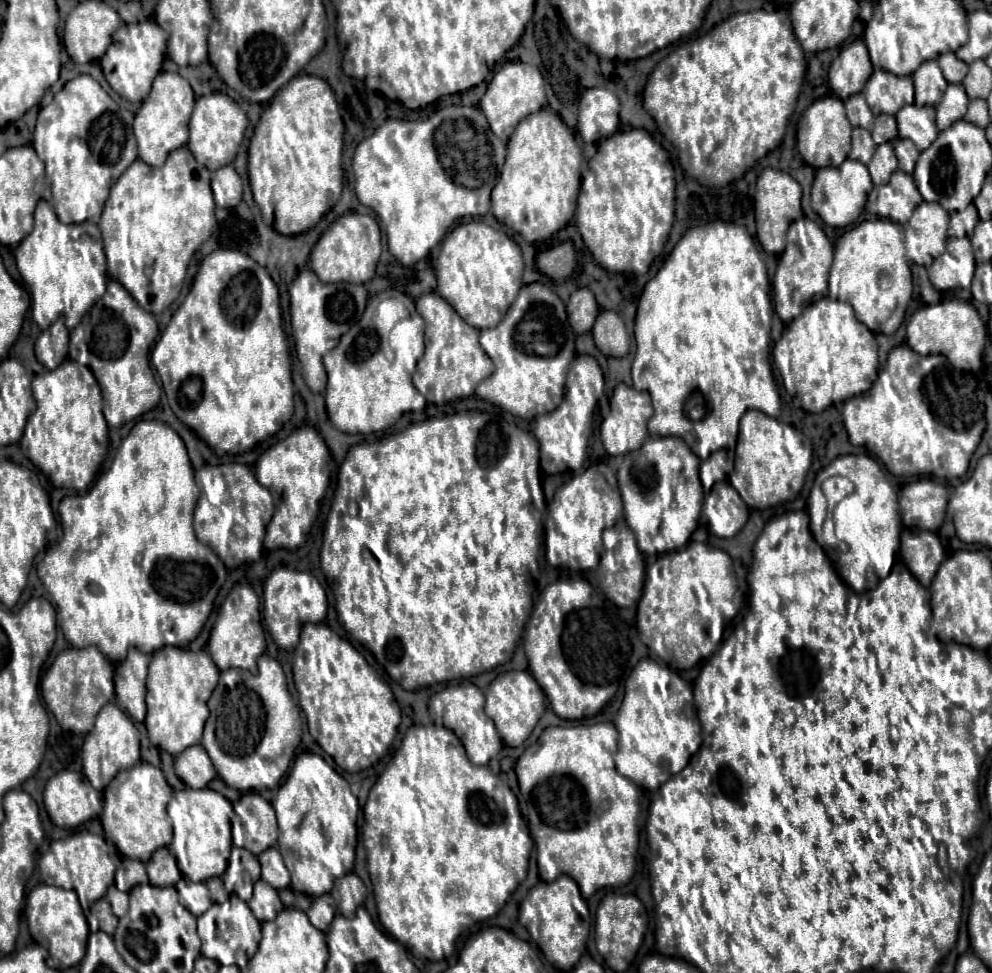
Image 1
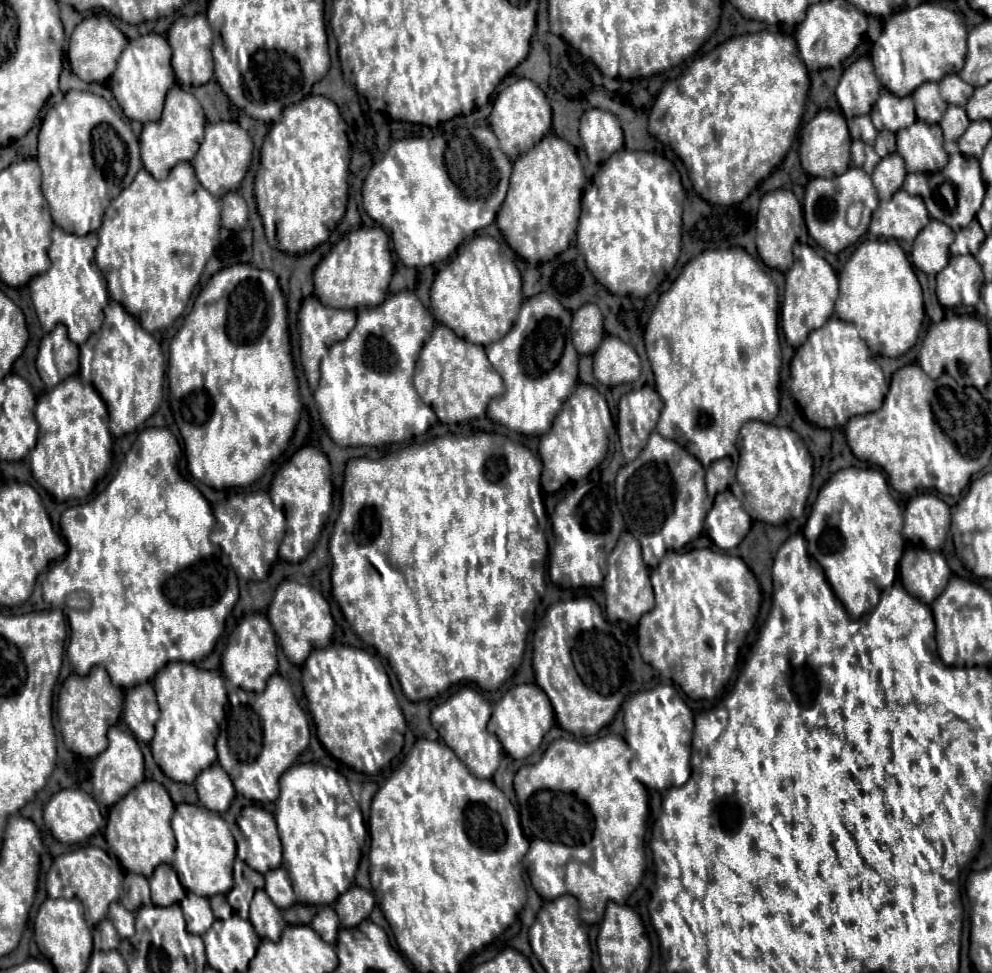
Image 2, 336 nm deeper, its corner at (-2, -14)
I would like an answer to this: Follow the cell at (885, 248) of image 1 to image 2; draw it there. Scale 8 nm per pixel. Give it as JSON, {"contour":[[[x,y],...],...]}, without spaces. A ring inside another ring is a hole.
{"contour":[[[868,239],[862,242],[838,274],[838,280],[839,295],[834,311],[840,319],[856,323],[860,337],[874,355],[900,357],[916,343],[924,319],[922,289],[897,240]]]}

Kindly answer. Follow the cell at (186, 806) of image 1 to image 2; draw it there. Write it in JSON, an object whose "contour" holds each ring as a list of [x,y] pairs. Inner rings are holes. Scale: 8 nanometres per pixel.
{"contour":[[[180,803],[176,805],[176,813],[172,817],[172,829],[176,835],[176,857],[172,867],[178,873],[182,887],[200,897],[214,897],[218,893],[228,893],[232,889],[232,865],[236,853],[237,857],[246,863],[248,849],[250,849],[240,827],[234,843],[230,827],[220,815],[200,805]]]}

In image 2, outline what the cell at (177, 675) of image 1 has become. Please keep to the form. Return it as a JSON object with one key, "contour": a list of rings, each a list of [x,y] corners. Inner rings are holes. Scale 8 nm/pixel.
{"contour":[[[168,663],[156,673],[154,691],[160,705],[156,735],[150,741],[154,761],[172,781],[194,783],[196,775],[216,761],[214,743],[228,701],[224,677],[220,671],[198,669],[194,663]]]}

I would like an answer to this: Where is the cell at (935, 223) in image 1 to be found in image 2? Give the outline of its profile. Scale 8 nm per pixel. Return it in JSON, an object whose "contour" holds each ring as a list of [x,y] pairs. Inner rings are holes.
{"contour":[[[932,219],[928,227],[924,227],[924,231],[920,231],[920,235],[914,239],[910,253],[914,267],[926,275],[940,273],[948,265],[948,247],[952,241],[954,231],[948,225]]]}

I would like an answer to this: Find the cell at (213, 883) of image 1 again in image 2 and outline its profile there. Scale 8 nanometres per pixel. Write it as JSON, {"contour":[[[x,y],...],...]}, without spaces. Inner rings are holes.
{"contour":[[[214,895],[210,899],[210,903],[212,903],[212,911],[214,911],[216,919],[228,919],[232,915],[232,907],[228,907],[226,895]]]}

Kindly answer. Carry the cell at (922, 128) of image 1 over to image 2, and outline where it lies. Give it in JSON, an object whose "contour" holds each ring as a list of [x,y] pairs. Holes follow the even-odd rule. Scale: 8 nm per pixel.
{"contour":[[[916,121],[896,133],[898,155],[904,159],[908,173],[936,173],[948,161],[938,125]]]}

